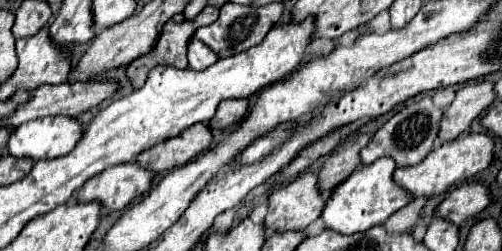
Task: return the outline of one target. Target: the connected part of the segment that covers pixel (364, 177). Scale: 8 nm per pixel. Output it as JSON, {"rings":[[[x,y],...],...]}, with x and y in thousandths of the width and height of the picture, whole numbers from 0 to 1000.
{"rings":[[[759,625],[739,657],[719,657],[695,713],[675,729],[659,785],[647,809],[647,833],[639,849],[639,873],[651,912],[699,936],[715,920],[731,920],[747,896],[763,896],[775,857],[795,841],[803,817],[819,801],[815,769],[803,761],[787,721],[783,721],[783,681],[787,681],[787,641],[775,625]]]}

